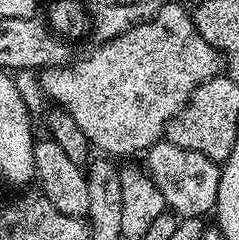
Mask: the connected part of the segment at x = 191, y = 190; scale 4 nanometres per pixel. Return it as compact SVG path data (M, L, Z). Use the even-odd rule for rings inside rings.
M168 142L153 143L145 152L145 170L151 181L160 189L167 208L183 219L206 217L215 210L222 176L219 164L213 159L204 157L204 153L196 153L192 149L184 149L180 145Z

